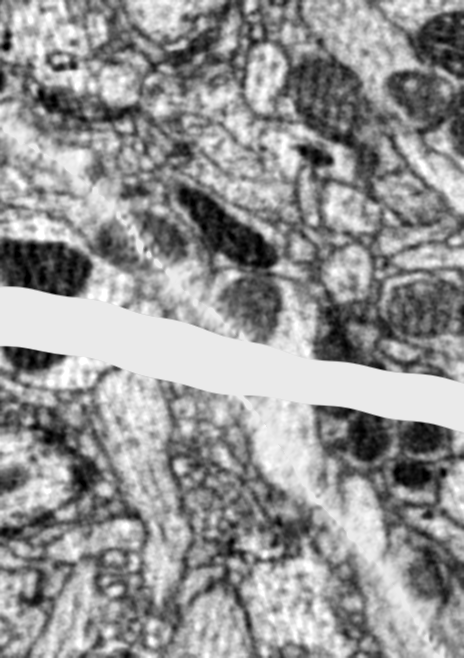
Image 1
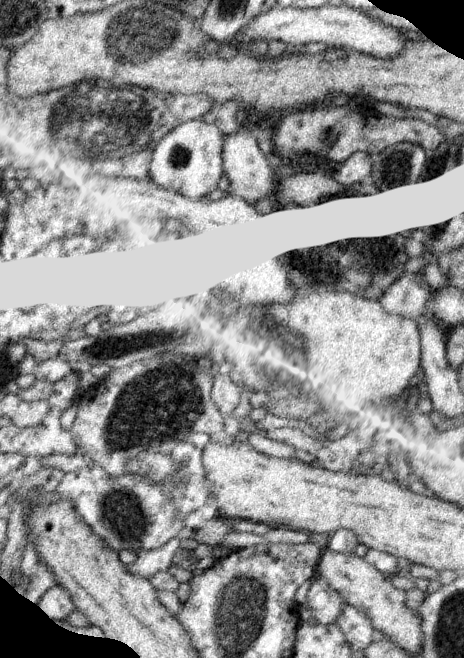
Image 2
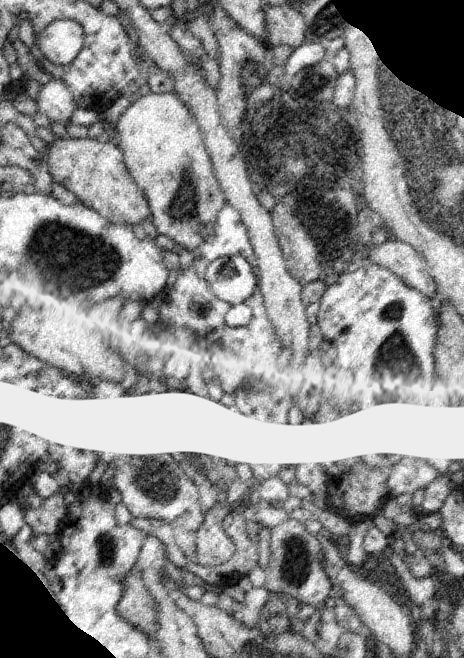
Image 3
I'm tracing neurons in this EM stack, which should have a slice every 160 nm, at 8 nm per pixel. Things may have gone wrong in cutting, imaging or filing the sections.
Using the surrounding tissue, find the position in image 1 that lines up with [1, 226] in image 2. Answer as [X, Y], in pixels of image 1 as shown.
[188, 64]

